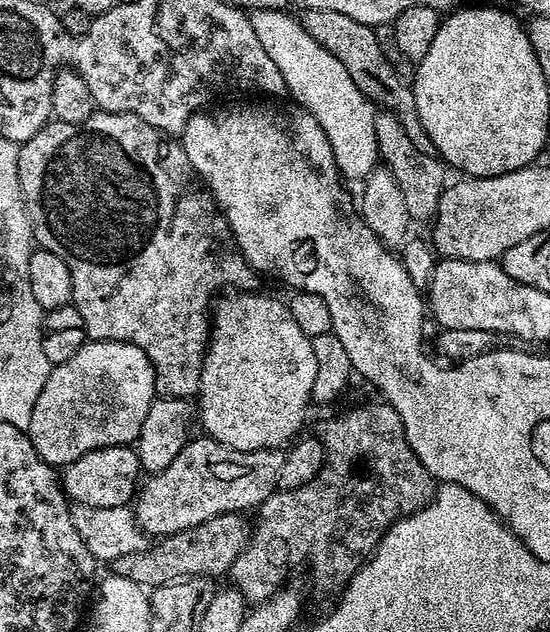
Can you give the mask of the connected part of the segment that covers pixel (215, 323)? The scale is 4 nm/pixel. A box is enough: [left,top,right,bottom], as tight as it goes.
[199,291,315,453]

